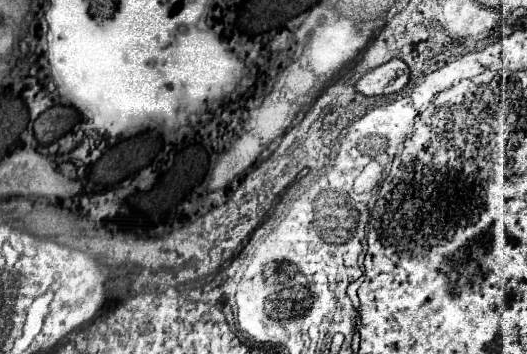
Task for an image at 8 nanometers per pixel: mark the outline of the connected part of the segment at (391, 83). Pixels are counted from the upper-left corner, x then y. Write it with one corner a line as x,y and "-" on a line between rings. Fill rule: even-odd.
393,58
393,60
385,62
383,66
377,66
377,68
369,70
367,74
363,74
357,80
355,90
363,96
393,94
393,92
399,92
407,82
409,82
407,64
399,58

